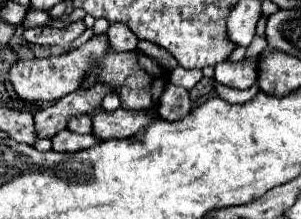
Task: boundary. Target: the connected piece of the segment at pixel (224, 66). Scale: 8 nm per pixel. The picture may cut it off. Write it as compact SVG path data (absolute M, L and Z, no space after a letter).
M256 58L248 60L248 62L220 62L214 68L214 80L218 84L230 86L230 88L238 88L238 90L246 90L252 84L256 84L258 80L258 70L256 70Z

